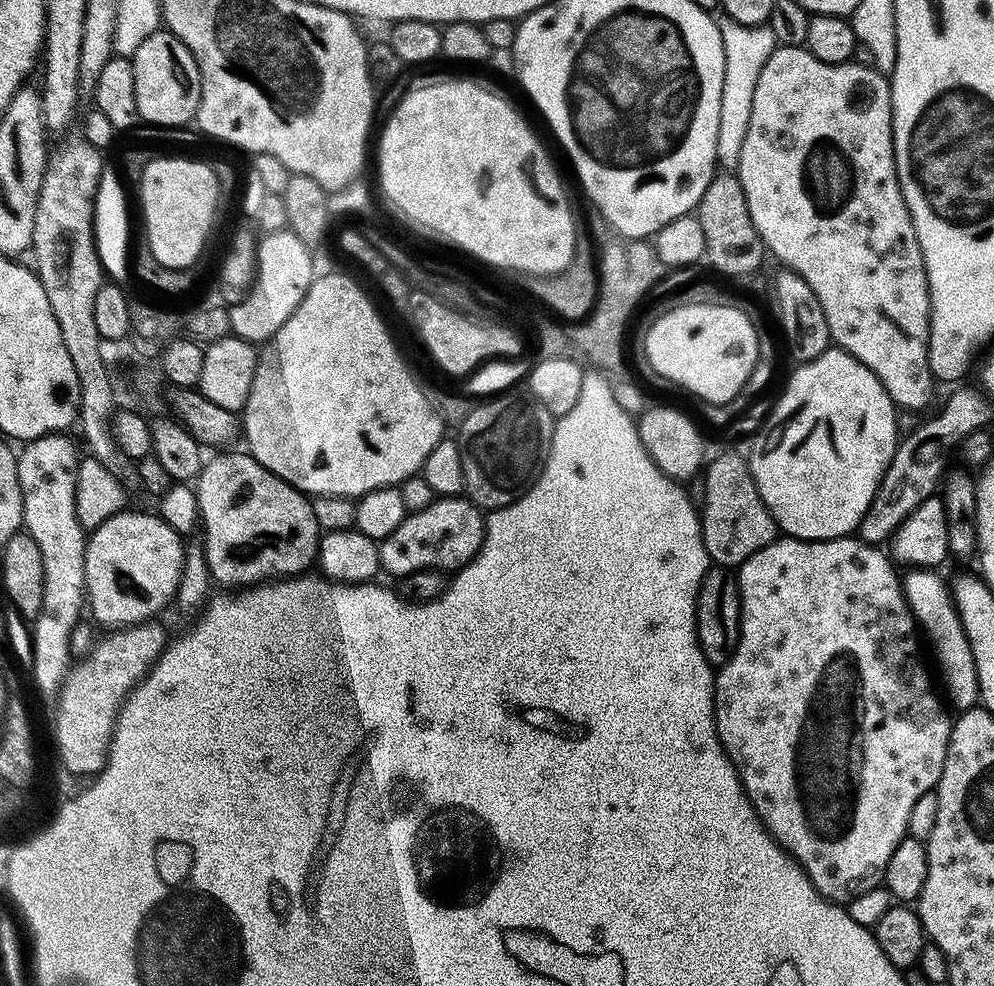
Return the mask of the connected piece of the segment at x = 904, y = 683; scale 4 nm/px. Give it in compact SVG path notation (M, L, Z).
M840 536L837 540L794 540L791 538L773 540L765 548L758 550L758 554L750 554L750 558L746 558L746 562L741 564L738 569L740 582L740 641L736 647L736 653L724 664L719 665L718 671L715 673L716 737L720 739L720 745L724 747L724 753L736 765L736 770L740 773L740 781L744 787L744 793L750 798L750 802L755 806L758 815L760 815L760 821L763 822L765 828L774 837L776 843L799 862L800 867L804 869L804 873L808 875L813 886L826 899L833 902L848 902L844 900L852 900L855 896L864 896L867 894L868 888L874 887L875 884L879 885L883 881L886 862L890 862L890 854L894 854L898 842L904 839L907 833L910 810L914 810L914 802L918 802L918 798L922 798L922 794L933 791L940 780L942 766L946 762L948 739L952 733L953 717L951 715L948 716L949 709L946 707L942 696L942 701L940 701L939 694L932 689L932 684L928 681L928 672L924 669L923 662L920 661L920 648L916 645L918 625L915 618L912 617L912 612L908 609L908 600L904 597L902 580L899 575L896 577L896 571L898 571L897 565L893 563L889 553L883 547L866 544L863 540L852 536Z

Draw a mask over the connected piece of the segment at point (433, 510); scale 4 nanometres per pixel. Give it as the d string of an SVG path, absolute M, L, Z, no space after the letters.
M460 496L433 499L426 510L408 513L394 534L379 541L381 569L385 573L389 572L393 578L423 568L459 570L480 552L485 527L485 513L471 500Z

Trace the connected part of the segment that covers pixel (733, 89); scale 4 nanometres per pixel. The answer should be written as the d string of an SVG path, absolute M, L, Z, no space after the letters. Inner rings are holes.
M721 15L716 20L722 34L724 51L724 81L722 82L722 110L718 118L718 150L716 159L724 170L735 169L742 154L742 142L746 138L746 126L750 126L750 105L754 103L754 86L758 86L758 74L766 66L766 58L778 46L774 30L768 24L746 26L734 22L734 18Z

